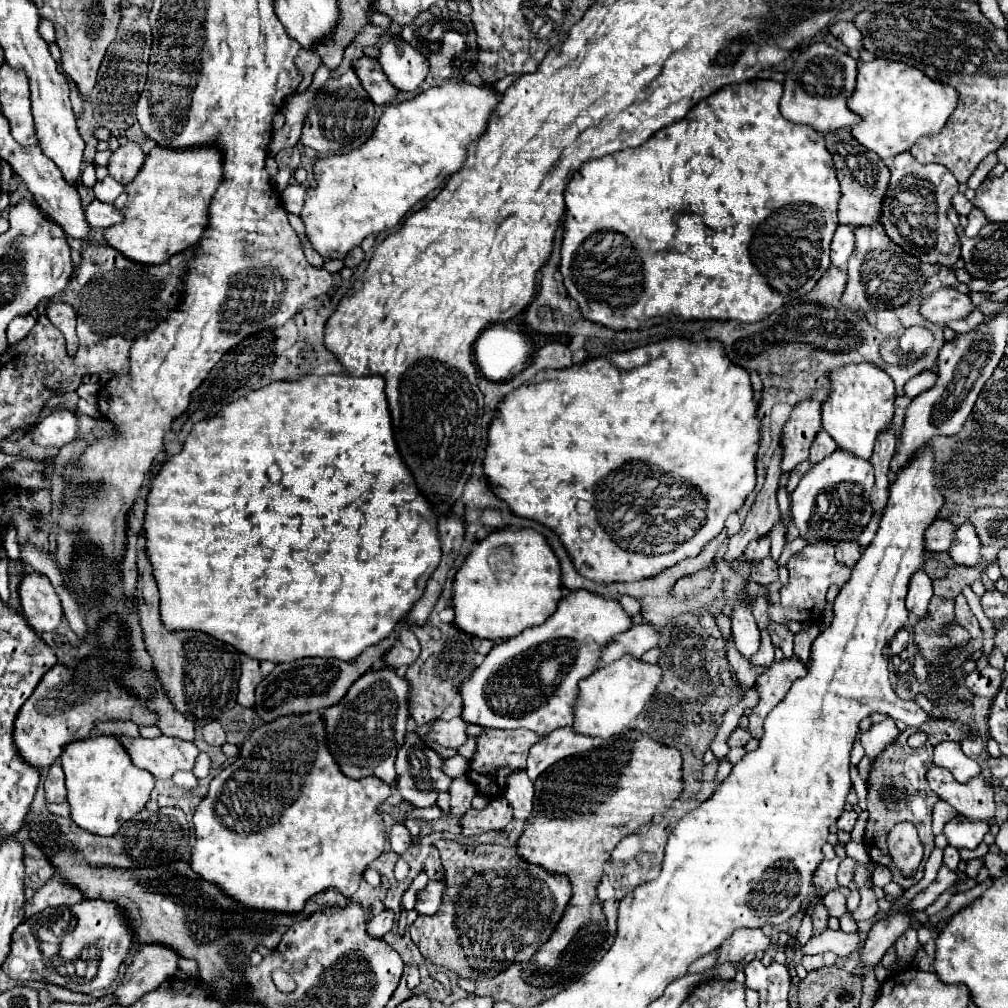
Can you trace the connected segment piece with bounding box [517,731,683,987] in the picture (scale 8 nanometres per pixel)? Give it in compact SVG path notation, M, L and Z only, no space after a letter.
M627 731L601 747L563 759L539 777L531 817L517 839L517 853L549 873L567 875L573 897L551 939L523 969L523 979L529 985L565 987L587 973L587 965L603 957L607 939L611 947L613 937L607 933L607 921L597 899L597 883L605 863L623 837L649 823L655 813L665 813L681 795L681 789L679 751L639 731Z

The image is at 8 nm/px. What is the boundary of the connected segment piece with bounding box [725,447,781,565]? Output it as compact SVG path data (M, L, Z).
M777 447L775 455L771 459L763 489L759 491L755 503L751 505L749 515L743 521L741 531L737 535L733 535L729 541L729 549L725 555L727 565L731 565L745 551L749 541L767 535L767 531L771 531L771 527L775 527L775 521L781 519L779 517L779 505L777 505L777 483L781 477L779 465L781 465L781 447Z

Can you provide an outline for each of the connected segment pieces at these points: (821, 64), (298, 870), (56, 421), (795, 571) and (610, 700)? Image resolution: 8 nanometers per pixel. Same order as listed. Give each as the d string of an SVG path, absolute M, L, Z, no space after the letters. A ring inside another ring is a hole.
M813 43L803 53L799 53L797 59L793 61L793 67L785 71L779 109L785 119L815 127L815 131L819 133L849 129L849 125L859 123L859 115L855 115L847 107L847 99L855 89L855 79L857 79L857 61L853 61L843 51L829 47L827 43Z
M307 713L307 715L287 715L283 719L277 719L273 723L263 723L261 727L257 727L251 737L243 743L241 747L241 757L235 759L227 769L223 769L209 787L209 793L205 795L205 799L197 805L195 815L193 815L193 825L195 825L195 845L191 849L191 859L189 865L193 871L197 871L197 875L201 875L203 879L207 879L207 883L215 883L215 887L219 887L223 893L227 893L227 897L233 897L239 905L253 909L253 911L275 911L275 913L301 913L305 903L313 897L319 895L323 891L327 891L329 887L339 889L343 895L353 897L353 893L359 889L359 881L363 871L369 867L369 863L373 859L377 859L383 853L385 847L385 827L383 827L383 819L377 813L377 807L389 797L391 787L375 777L365 777L365 779L349 779L345 777L335 759L331 757L331 753L327 751L327 741L325 741L325 725L319 713Z
M53 409L31 429L31 441L41 447L63 447L77 437L77 417L67 409Z
M821 543L821 545L807 545L803 551L795 553L787 561L787 571L789 571L789 583L781 587L781 599L773 603L767 595L765 589L759 591L767 599L767 613L769 619L775 621L777 625L785 625L787 621L799 621L799 623L815 623L825 609L825 593L831 585L843 587L847 579L851 577L851 569L843 567L835 561L835 551L833 545Z
M625 655L611 665L599 667L587 679L579 681L579 699L575 701L573 707L573 715L575 715L573 729L579 735L601 737L601 739L621 733L643 711L659 681L661 681L659 665L643 663L631 655Z

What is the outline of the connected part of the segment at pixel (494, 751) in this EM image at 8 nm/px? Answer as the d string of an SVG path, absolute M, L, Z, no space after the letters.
M483 729L481 735L477 735L475 739L477 739L477 751L469 759L469 769L465 775L477 787L477 793L481 793L489 799L495 799L503 793L509 773L525 769L525 759L529 755L529 749L533 747L533 743L537 743L541 739L541 735L535 735L525 729L517 729L517 731Z

